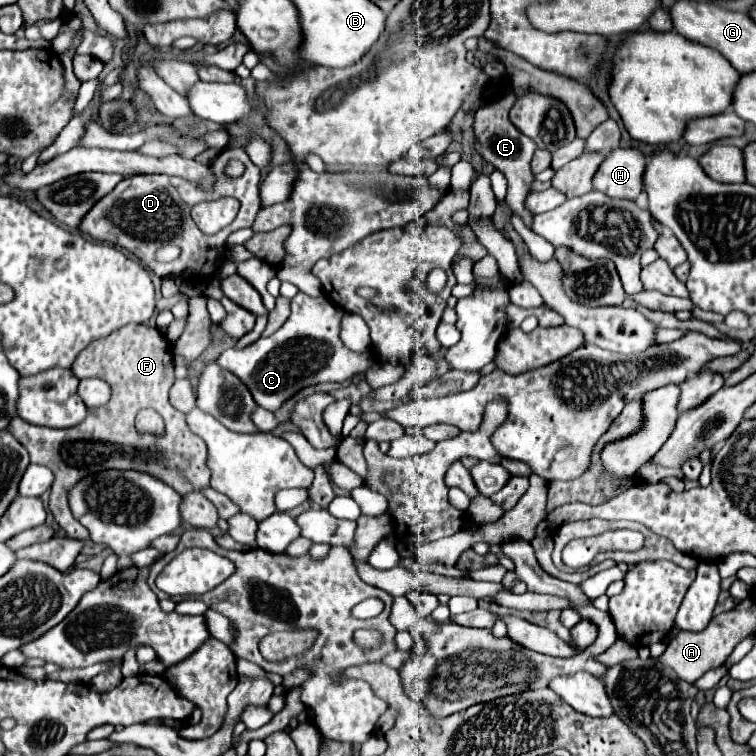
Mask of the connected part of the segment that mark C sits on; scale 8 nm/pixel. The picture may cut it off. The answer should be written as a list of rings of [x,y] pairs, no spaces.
[[[298,292],[292,314],[286,324],[268,338],[260,338],[244,350],[228,348],[220,354],[218,364],[234,372],[252,392],[256,404],[266,410],[278,410],[298,390],[320,382],[344,382],[372,366],[372,354],[352,352],[340,340],[340,322],[344,310],[332,304],[326,296],[312,298]]]

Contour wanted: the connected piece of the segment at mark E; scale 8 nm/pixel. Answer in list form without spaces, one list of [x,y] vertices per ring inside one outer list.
[[[510,94],[510,96],[504,96],[502,100],[498,102],[492,102],[492,106],[484,106],[476,112],[476,118],[474,118],[474,148],[476,152],[486,160],[490,162],[496,170],[500,170],[506,180],[508,180],[508,190],[506,190],[506,204],[510,206],[512,212],[516,212],[518,216],[522,216],[522,220],[526,222],[528,226],[528,220],[532,220],[532,214],[524,208],[524,198],[530,190],[530,184],[532,184],[532,170],[530,170],[530,160],[532,160],[532,154],[536,150],[536,144],[532,144],[532,140],[528,140],[528,136],[524,136],[510,120],[508,120],[508,110],[512,108],[516,96]]]

